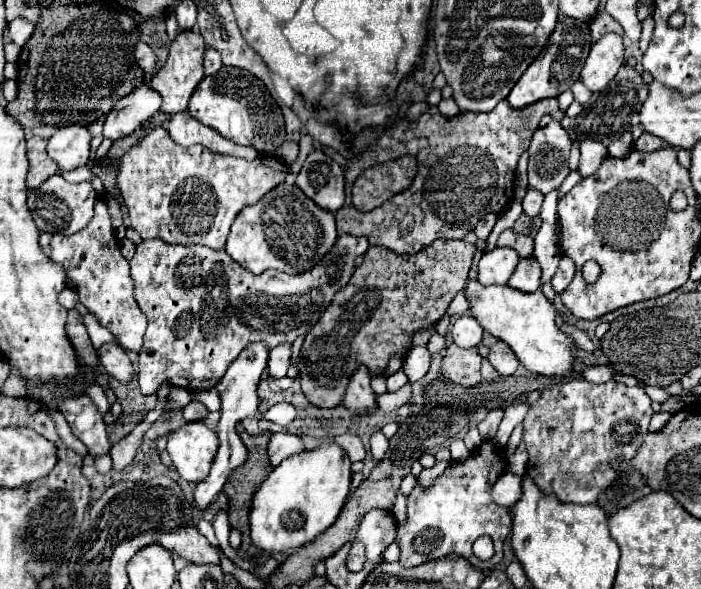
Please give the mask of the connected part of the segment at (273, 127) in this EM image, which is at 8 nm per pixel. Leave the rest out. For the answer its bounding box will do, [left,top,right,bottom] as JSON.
[189,66,285,156]

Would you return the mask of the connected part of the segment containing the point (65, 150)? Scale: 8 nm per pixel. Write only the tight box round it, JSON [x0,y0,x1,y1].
[47,126,91,170]

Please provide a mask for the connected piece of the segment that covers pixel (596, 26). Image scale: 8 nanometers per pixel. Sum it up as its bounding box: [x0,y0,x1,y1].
[589,12,623,40]

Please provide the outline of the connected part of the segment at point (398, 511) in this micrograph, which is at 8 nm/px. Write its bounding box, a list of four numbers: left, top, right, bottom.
[392,491,407,524]

